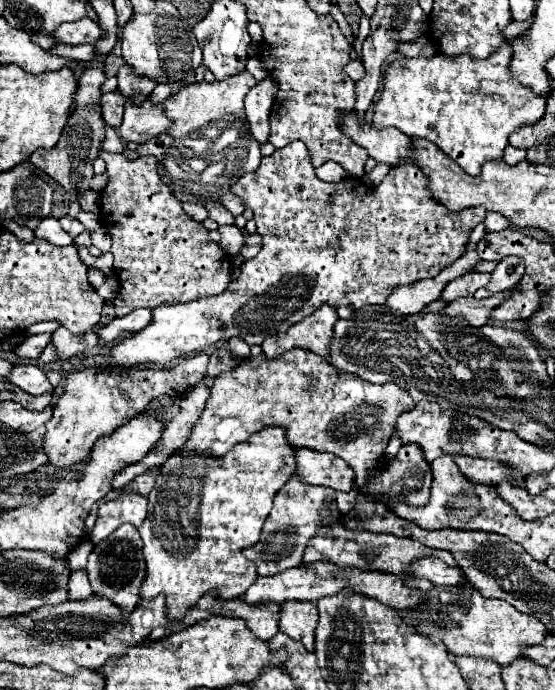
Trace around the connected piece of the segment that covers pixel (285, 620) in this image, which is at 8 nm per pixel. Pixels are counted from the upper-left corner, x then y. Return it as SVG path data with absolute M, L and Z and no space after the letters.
M289 600L283 604L279 630L293 640L299 640L309 652L313 652L313 636L317 626L317 608L313 602Z

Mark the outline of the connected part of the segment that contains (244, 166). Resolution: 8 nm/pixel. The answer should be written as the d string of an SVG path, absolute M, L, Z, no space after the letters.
M243 70L225 80L181 88L165 100L165 114L173 120L173 126L165 134L141 144L137 150L139 156L155 156L159 160L159 174L181 202L205 204L209 208L209 218L219 226L235 224L235 216L217 202L219 196L229 192L239 176L253 172L261 162L259 142L249 132L243 104L247 92L255 84L257 80Z

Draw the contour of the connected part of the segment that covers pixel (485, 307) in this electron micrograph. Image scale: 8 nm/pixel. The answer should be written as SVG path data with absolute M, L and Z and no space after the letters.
M511 290L507 292L499 292L499 294L493 294L485 300L477 300L477 298L459 298L455 302L449 302L445 306L445 314L447 316L457 316L461 314L465 320L471 320L473 326L483 326L489 322L489 316L491 316L491 310L495 310L497 306L501 306L507 298L511 296Z

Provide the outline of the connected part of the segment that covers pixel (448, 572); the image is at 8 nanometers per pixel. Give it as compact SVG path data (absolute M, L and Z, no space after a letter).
M423 558L411 566L413 576L425 578L435 586L465 586L465 576L459 568L447 566L439 558Z

